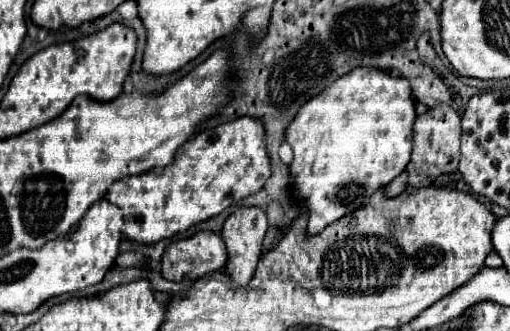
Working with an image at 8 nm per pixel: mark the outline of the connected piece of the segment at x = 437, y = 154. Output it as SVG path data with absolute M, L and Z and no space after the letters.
M448 105L428 109L414 123L414 149L412 149L412 159L406 167L410 175L408 187L430 185L438 175L456 171L458 161L460 161L460 115Z

